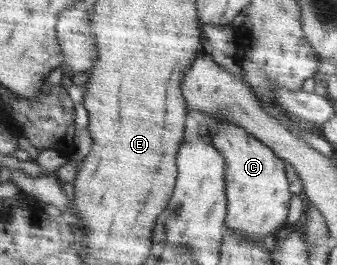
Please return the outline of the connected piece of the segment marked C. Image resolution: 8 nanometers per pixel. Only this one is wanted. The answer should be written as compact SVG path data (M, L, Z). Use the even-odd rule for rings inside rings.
M217 119L216 125L208 128L211 138L208 140L224 156L226 169L224 174L227 214L225 224L228 229L247 238L257 240L266 235L276 235L278 230L288 225L290 197L286 180L287 164L267 145L249 134L242 127Z

